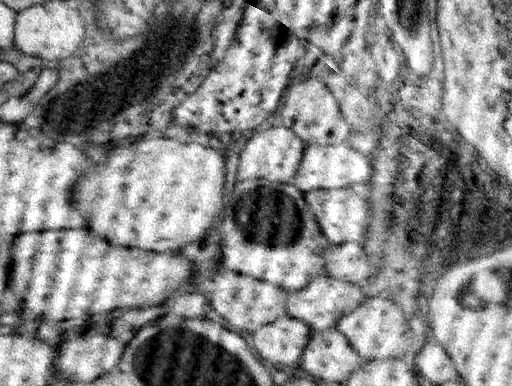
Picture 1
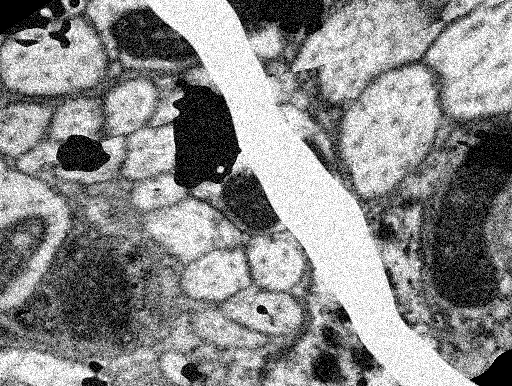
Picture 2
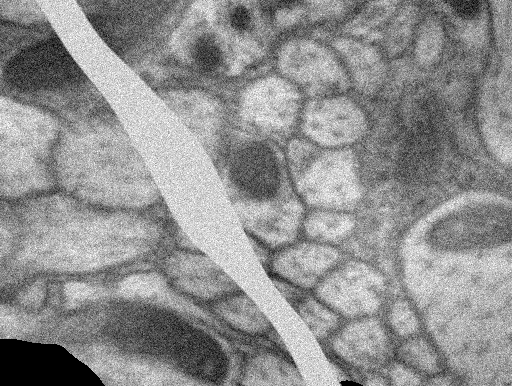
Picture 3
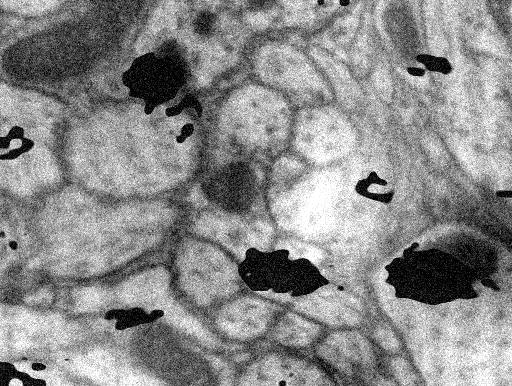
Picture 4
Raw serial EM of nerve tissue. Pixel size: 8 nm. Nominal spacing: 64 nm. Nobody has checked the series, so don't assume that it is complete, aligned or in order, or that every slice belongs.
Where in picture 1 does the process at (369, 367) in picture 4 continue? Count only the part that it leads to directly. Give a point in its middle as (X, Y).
(386, 384)

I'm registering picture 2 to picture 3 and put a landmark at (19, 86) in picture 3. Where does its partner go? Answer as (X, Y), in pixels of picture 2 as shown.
(500, 126)

